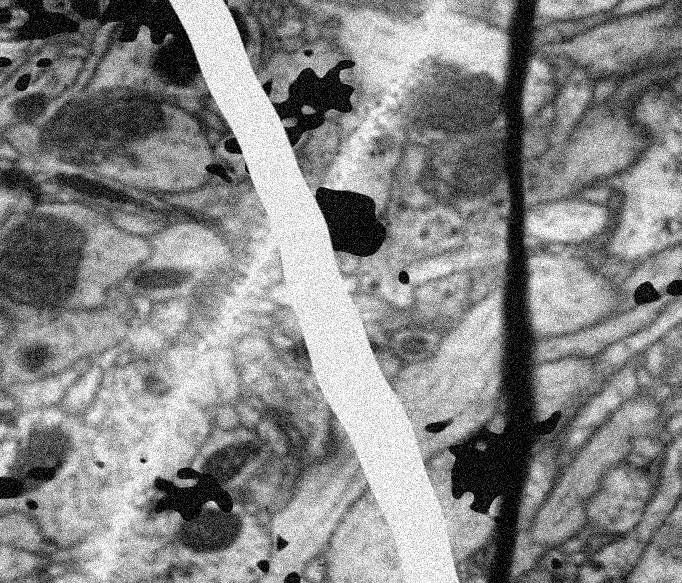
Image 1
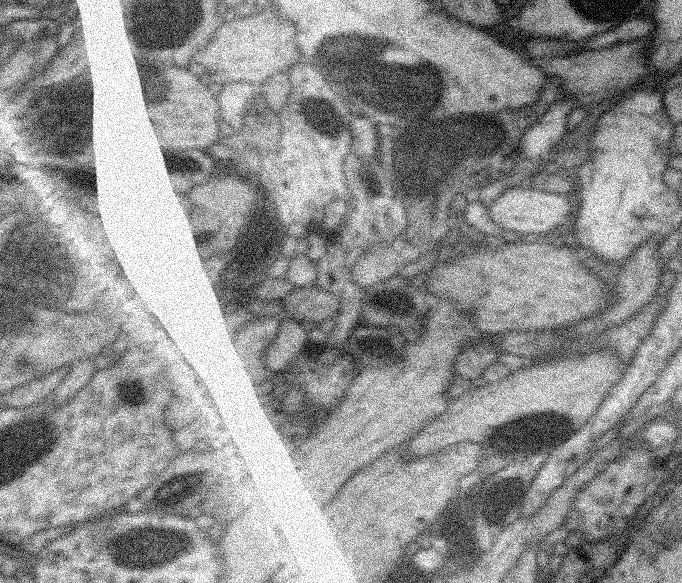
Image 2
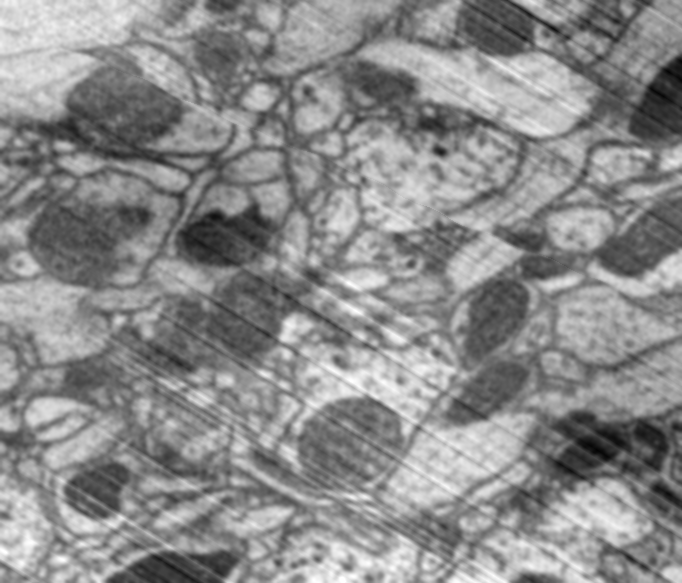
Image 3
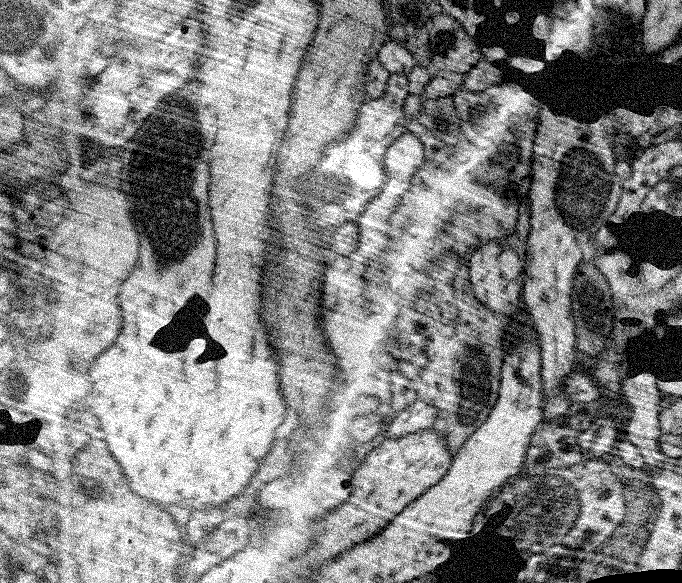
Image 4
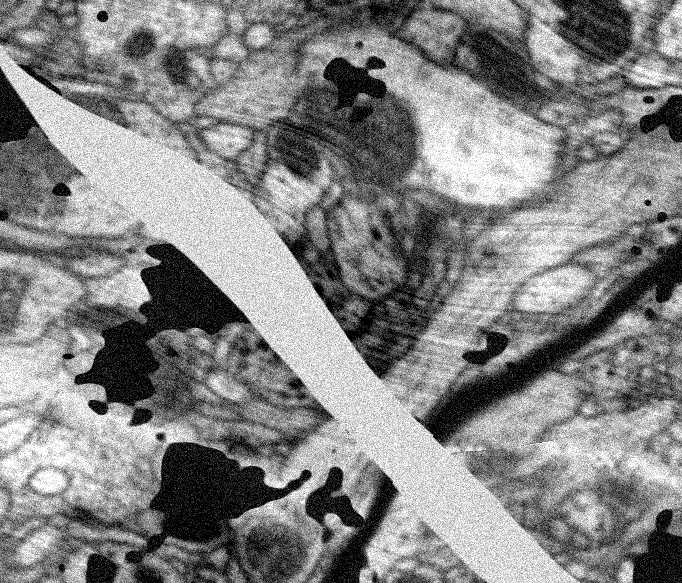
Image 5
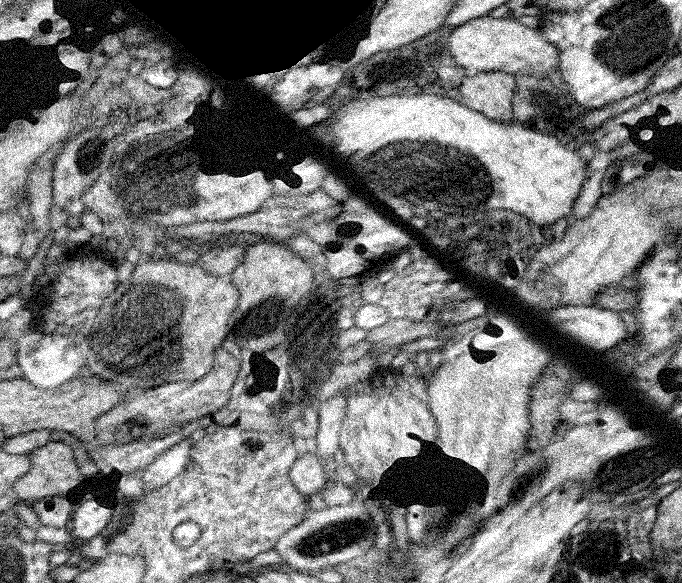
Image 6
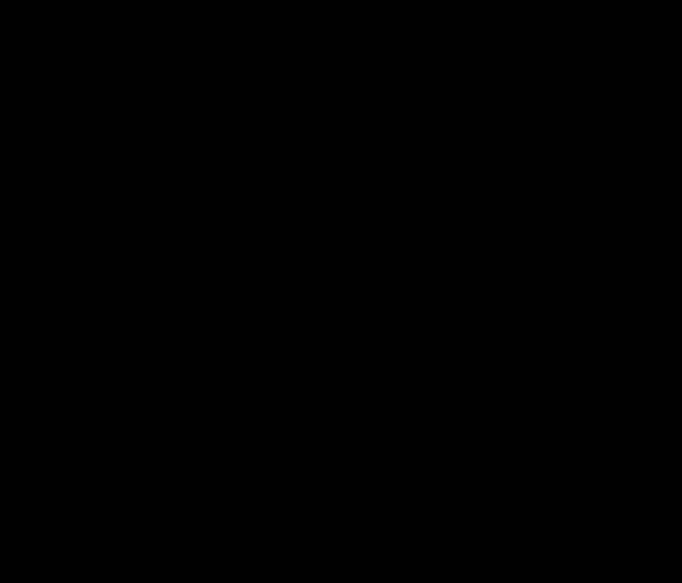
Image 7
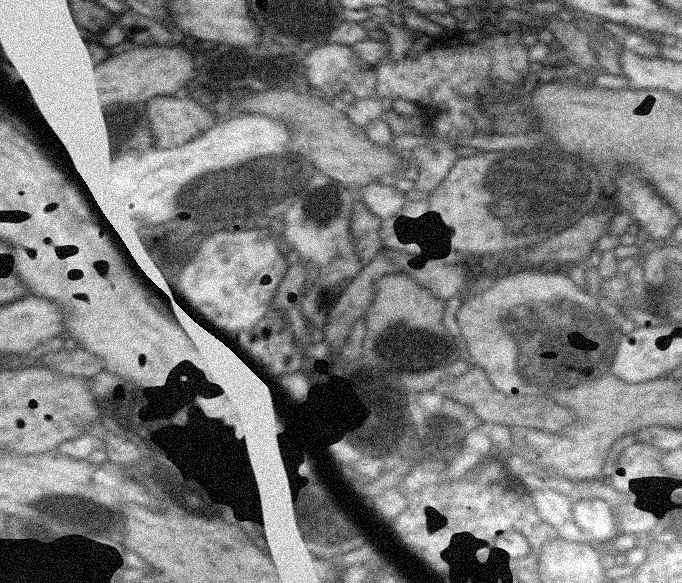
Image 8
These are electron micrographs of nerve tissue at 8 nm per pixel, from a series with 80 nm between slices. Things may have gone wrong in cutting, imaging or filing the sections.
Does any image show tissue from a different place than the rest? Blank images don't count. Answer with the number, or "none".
4

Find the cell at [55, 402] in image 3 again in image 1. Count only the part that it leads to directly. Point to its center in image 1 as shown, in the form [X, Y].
[0, 462]

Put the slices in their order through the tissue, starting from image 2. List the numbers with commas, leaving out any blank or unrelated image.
2, 1, 6, 5, 8, 3

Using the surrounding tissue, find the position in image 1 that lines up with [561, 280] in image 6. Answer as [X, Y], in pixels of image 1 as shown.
[557, 182]

